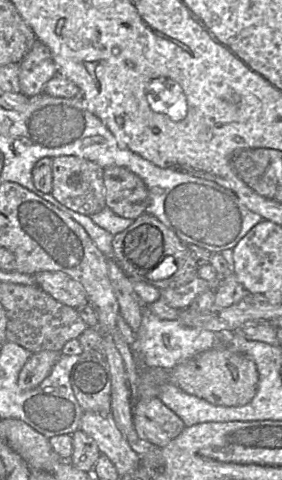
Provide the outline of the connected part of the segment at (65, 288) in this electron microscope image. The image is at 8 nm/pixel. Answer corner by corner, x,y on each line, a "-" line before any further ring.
41,271
34,278
44,292
67,306
78,309
88,303
84,288
62,272

